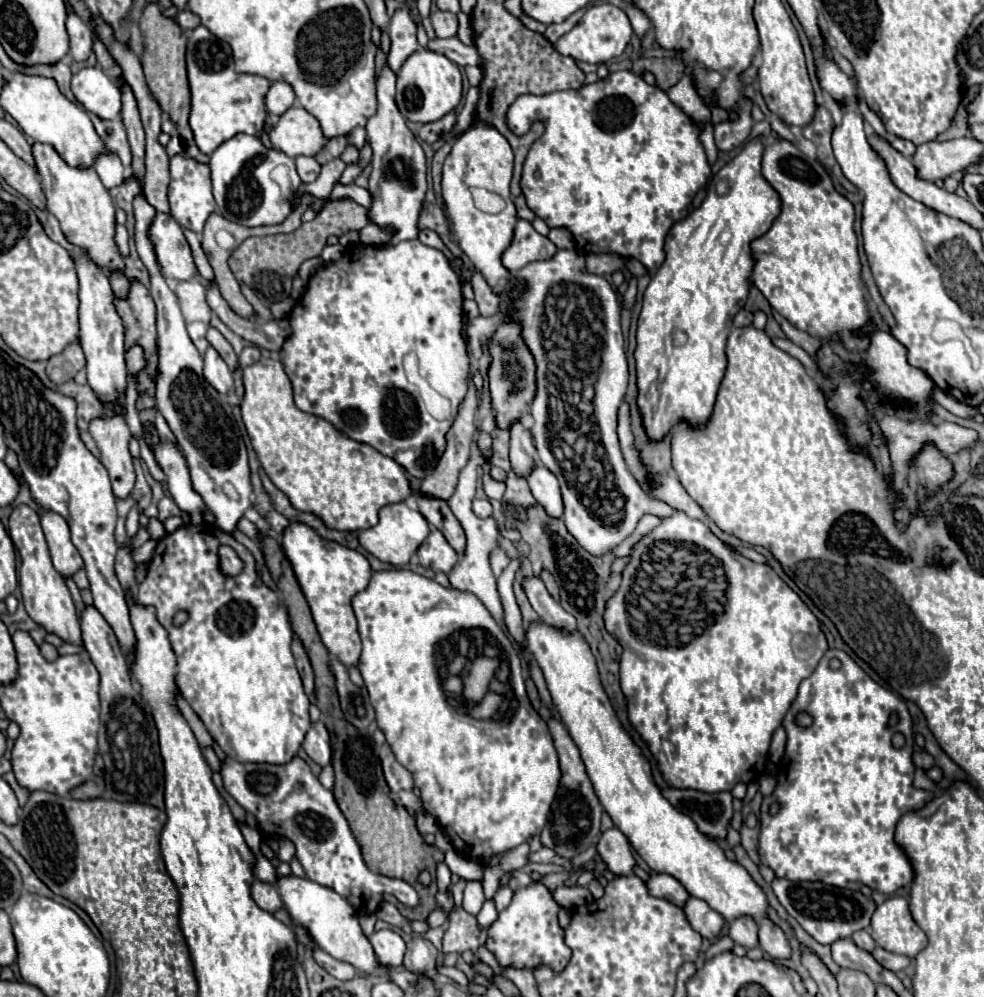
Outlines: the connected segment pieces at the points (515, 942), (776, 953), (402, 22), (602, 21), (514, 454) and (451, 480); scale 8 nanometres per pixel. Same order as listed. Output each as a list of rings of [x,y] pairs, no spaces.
[[[532,882],[530,886],[516,890],[510,906],[500,912],[498,920],[490,926],[486,948],[494,952],[502,968],[504,964],[516,964],[516,968],[536,968],[536,964],[548,964],[560,972],[560,968],[568,964],[572,952],[564,944],[564,930],[556,918],[558,910],[560,906],[552,900],[550,890],[540,882]]]
[[[764,920],[764,924],[758,924],[758,928],[760,928],[760,948],[766,954],[780,960],[790,958],[790,944],[780,926],[776,926],[772,920]]]
[[[396,10],[388,24],[388,36],[390,36],[390,50],[386,56],[386,64],[392,72],[398,72],[400,66],[406,62],[406,58],[416,52],[416,24],[408,10]]]
[[[596,4],[596,6],[590,6],[584,12],[580,22],[568,34],[564,34],[554,44],[554,48],[562,56],[570,56],[570,58],[580,60],[580,62],[606,64],[608,60],[618,58],[624,52],[624,48],[628,46],[630,38],[632,38],[632,26],[630,26],[630,20],[628,20],[626,12],[620,10],[614,4]]]
[[[514,424],[510,428],[510,464],[520,478],[528,478],[536,468],[536,448],[530,432],[522,424]]]
[[[470,366],[470,376],[468,376],[468,392],[464,396],[464,400],[458,404],[458,414],[450,426],[450,430],[446,432],[446,450],[442,454],[442,458],[438,460],[436,468],[432,470],[430,476],[426,476],[422,480],[424,492],[428,492],[430,496],[440,496],[442,500],[448,500],[448,496],[452,496],[452,488],[456,486],[456,476],[460,474],[460,468],[468,462],[468,448],[472,442],[472,434],[474,434],[474,416],[476,416],[476,406],[478,406],[478,398],[476,398],[476,386],[472,382],[474,376],[474,368]]]

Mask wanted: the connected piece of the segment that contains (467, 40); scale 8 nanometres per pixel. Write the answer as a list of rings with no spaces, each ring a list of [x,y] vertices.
[[[458,12],[456,16],[458,16],[458,22],[460,22],[460,26],[458,26],[458,38],[460,38],[464,44],[472,46],[472,30],[470,30],[470,20],[468,20],[468,14]]]

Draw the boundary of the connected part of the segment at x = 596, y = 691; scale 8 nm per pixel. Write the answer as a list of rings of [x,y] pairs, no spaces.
[[[540,620],[528,624],[526,644],[544,674],[558,716],[580,750],[600,804],[644,862],[654,872],[674,876],[694,898],[704,900],[728,922],[740,916],[750,916],[754,920],[766,918],[770,902],[746,868],[736,860],[728,860],[716,840],[702,834],[690,816],[682,814],[662,796],[660,786],[654,782],[650,762],[620,724],[602,688],[596,658],[586,638],[578,630],[548,626]]]

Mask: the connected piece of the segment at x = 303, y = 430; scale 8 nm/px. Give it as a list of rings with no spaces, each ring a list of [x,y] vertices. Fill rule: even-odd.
[[[262,358],[256,364],[246,366],[244,388],[246,396],[242,402],[242,420],[252,440],[252,448],[264,472],[270,476],[274,486],[292,500],[294,508],[320,516],[328,528],[364,530],[378,522],[378,510],[382,506],[408,498],[408,474],[392,458],[382,456],[368,444],[344,436],[328,420],[296,408],[292,398],[292,384],[280,360]]]

